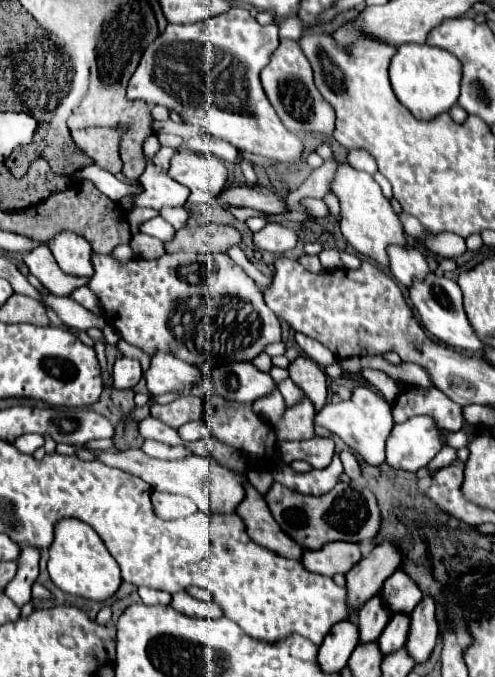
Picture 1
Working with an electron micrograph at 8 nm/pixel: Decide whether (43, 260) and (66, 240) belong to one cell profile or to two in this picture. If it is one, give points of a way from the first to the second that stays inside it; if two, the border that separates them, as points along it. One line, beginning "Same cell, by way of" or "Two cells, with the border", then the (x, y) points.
Two cells, with the border (46, 244), (55, 256), (59, 267), (67, 275), (89, 278)

